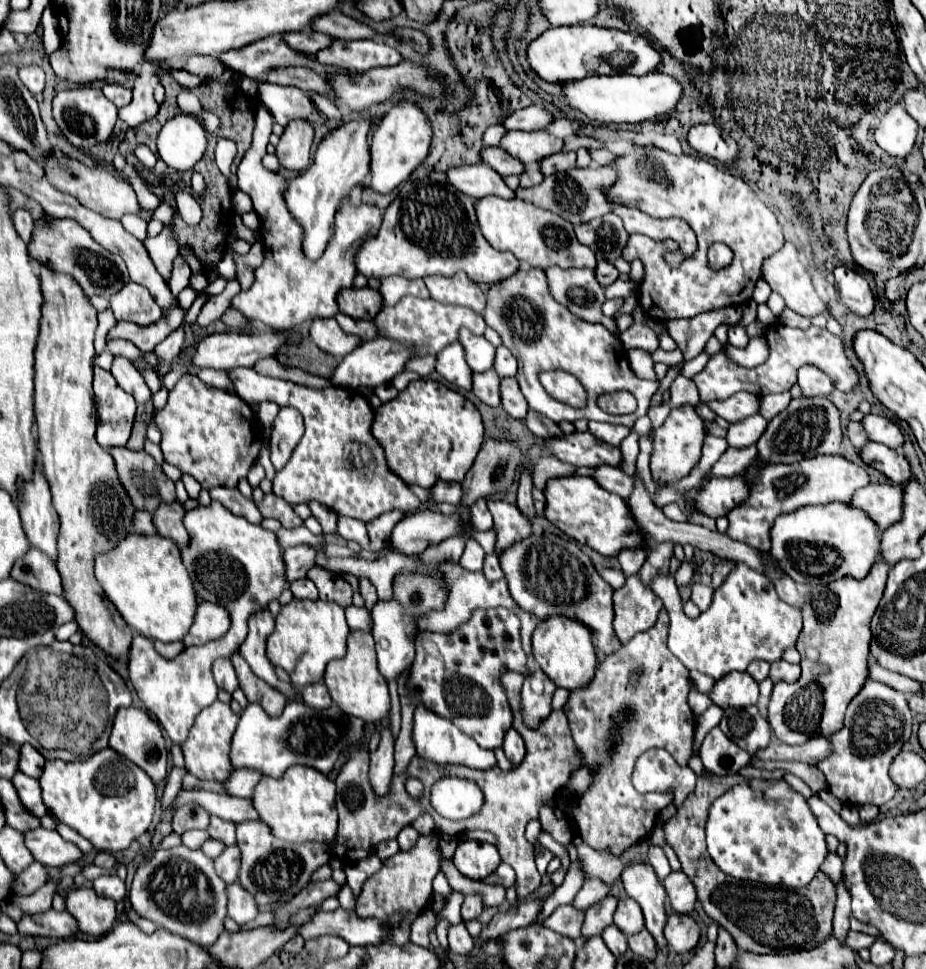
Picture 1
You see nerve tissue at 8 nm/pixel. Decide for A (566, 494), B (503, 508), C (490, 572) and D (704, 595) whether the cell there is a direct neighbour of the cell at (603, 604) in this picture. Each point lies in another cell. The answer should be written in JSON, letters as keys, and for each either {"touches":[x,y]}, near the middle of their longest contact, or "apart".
{"A":{"touches":[569,538]},"B":{"touches":[515,542]},"C":{"touches":[500,566]},"D":"apart"}

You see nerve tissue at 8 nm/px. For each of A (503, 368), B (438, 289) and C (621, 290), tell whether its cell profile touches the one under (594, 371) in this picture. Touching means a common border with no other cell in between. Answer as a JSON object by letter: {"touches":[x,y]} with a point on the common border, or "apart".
{"A":{"touches":[513,356]},"B":{"touches":[485,302]},"C":"apart"}

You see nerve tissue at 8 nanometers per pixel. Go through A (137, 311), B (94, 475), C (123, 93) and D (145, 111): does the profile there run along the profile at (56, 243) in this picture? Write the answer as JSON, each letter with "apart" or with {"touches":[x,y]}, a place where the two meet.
{"A":{"touches":[118,290]},"B":{"touches":[66,275]},"C":"apart","D":"apart"}

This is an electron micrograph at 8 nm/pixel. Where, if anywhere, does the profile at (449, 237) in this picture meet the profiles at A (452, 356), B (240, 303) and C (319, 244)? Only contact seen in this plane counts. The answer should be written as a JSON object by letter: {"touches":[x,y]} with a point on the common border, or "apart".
{"A":"apart","B":{"touches":[365,241]},"C":"apart"}

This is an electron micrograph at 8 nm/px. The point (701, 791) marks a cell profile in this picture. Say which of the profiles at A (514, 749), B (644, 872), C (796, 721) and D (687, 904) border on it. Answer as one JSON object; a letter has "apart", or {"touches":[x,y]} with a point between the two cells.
{"A":"apart","B":"apart","C":"apart","D":{"touches":[691,882]}}

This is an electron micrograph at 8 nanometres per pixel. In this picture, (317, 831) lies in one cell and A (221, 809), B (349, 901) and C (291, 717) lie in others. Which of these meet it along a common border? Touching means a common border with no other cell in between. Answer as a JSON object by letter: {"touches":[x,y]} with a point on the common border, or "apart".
{"A":{"touches":[254,807]},"B":"apart","C":{"touches":[293,766]}}

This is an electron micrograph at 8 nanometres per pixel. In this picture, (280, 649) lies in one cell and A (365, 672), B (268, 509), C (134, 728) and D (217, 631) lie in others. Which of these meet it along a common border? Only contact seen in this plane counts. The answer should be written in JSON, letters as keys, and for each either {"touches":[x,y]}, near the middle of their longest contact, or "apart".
{"A":{"touches":[337,658]},"B":"apart","C":"apart","D":"apart"}

